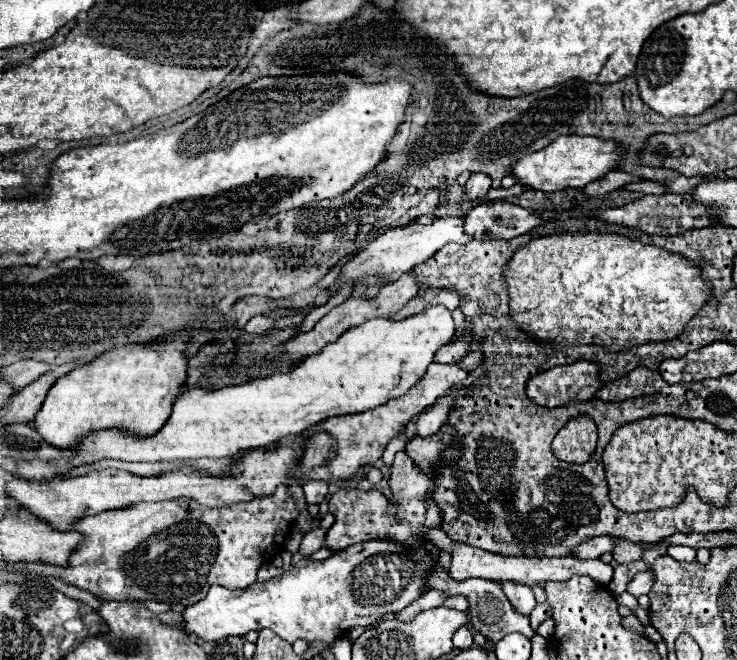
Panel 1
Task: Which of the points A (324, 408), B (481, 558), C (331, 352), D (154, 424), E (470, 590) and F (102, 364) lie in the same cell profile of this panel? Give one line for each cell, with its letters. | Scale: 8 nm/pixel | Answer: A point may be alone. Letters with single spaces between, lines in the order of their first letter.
A C
B
D F
E

